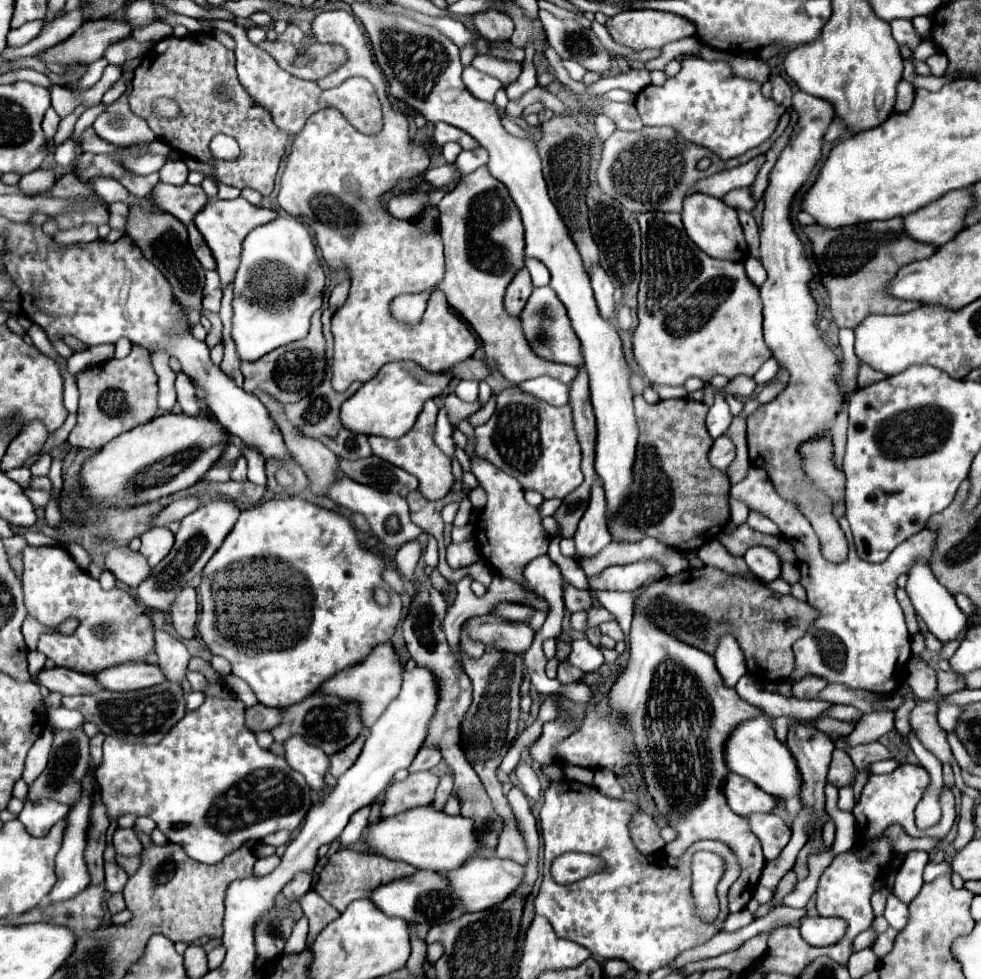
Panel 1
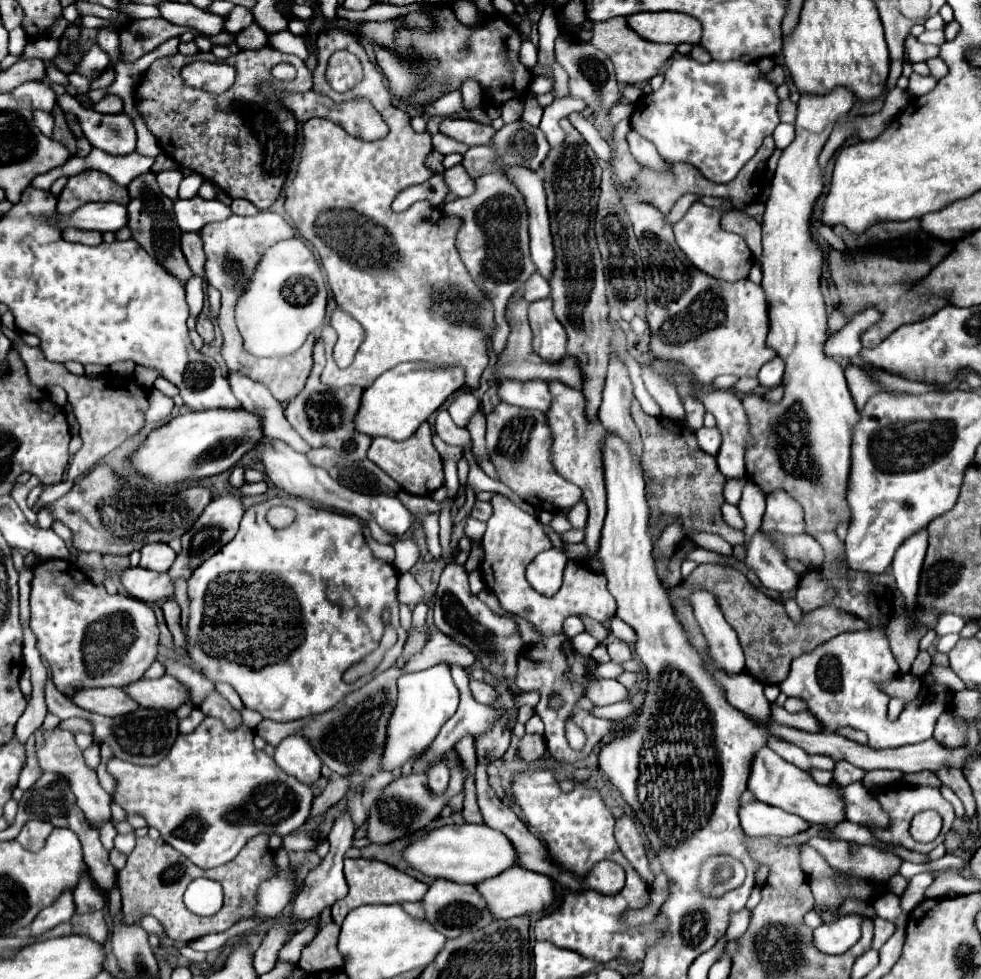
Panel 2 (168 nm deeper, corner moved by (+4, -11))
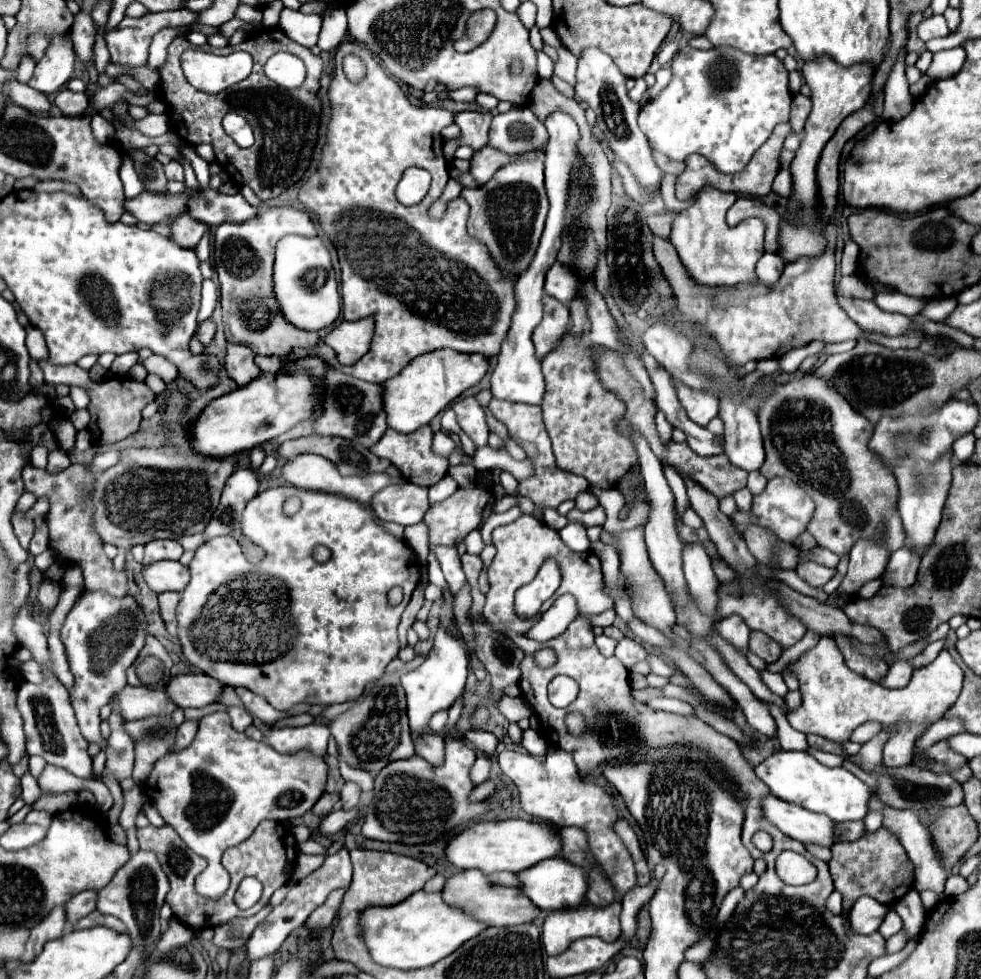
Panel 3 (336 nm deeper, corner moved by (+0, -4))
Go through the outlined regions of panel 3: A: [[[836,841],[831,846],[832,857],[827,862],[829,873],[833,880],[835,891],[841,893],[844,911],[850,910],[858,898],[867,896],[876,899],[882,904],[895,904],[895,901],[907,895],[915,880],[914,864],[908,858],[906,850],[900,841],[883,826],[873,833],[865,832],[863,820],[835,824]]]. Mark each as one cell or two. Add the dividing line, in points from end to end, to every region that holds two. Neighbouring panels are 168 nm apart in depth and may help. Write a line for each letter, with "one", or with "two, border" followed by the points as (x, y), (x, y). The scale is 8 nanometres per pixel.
A: two, border (865, 832), (854, 840), (836, 841)

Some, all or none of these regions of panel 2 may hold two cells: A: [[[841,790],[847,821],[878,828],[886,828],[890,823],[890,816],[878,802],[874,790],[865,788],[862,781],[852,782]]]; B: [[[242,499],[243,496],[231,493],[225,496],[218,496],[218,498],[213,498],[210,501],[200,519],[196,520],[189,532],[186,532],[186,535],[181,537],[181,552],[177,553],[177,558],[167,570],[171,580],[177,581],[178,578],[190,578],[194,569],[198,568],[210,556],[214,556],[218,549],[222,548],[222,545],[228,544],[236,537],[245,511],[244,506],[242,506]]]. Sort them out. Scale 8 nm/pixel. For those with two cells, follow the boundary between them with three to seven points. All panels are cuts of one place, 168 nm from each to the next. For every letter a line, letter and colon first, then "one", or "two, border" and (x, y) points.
A: one
B: one

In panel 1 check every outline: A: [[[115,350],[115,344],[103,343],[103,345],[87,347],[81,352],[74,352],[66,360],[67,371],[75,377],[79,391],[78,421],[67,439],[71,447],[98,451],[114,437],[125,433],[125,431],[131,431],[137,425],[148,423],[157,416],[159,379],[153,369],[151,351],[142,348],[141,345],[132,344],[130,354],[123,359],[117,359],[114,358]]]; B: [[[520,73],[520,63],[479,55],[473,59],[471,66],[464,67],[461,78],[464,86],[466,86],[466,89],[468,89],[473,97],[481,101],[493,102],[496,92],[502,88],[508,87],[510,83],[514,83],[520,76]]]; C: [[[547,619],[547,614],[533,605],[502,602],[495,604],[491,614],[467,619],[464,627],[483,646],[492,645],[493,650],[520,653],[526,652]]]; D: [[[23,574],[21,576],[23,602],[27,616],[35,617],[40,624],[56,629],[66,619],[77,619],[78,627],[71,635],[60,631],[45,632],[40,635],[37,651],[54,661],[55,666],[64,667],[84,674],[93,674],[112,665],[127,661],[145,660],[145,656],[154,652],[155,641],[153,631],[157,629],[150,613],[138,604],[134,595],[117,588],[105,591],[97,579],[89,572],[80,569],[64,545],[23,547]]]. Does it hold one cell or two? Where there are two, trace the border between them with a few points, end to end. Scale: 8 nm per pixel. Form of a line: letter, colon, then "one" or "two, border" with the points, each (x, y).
A: two, border (113, 358), (91, 364), (80, 370), (75, 376)
B: two, border (470, 66), (494, 76), (503, 87)
C: two, border (491, 614), (497, 614), (508, 620), (523, 621), (528, 623), (536, 632)
D: one

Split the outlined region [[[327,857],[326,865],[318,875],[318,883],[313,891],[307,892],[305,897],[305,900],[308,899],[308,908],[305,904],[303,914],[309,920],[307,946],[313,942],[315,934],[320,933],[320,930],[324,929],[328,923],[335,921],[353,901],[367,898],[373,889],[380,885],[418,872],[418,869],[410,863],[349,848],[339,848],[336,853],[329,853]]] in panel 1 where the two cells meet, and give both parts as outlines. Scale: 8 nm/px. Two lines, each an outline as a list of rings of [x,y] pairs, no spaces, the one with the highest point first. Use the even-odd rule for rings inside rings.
[[[339,848],[336,853],[329,853],[326,865],[318,875],[318,883],[314,890],[329,905],[335,907],[338,912],[344,912],[353,901],[370,896],[373,889],[380,885],[398,879],[409,877],[418,872],[416,867],[404,861],[388,859],[384,856],[368,854],[367,851],[358,852],[349,848]]]
[[[315,891],[307,892],[305,900],[307,899],[308,908],[305,904],[303,914],[309,920],[309,935],[307,939],[307,946],[309,946],[315,938],[315,934],[320,933],[320,930],[324,929],[328,923],[335,921],[341,913],[335,907],[329,905]]]

